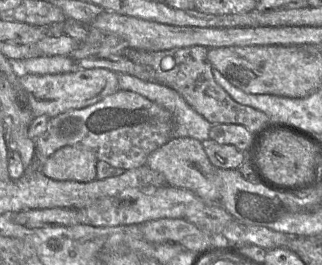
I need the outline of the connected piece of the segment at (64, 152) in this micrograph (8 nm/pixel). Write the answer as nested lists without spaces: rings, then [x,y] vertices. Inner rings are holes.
[[[81,144],[60,148],[44,159],[41,172],[57,181],[90,182],[96,179],[98,159],[95,152]]]

